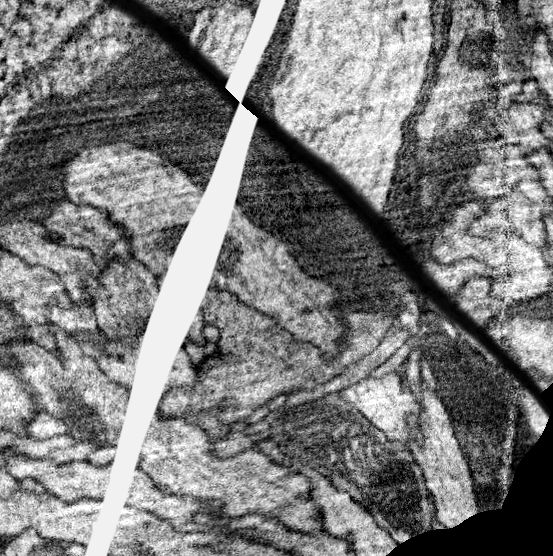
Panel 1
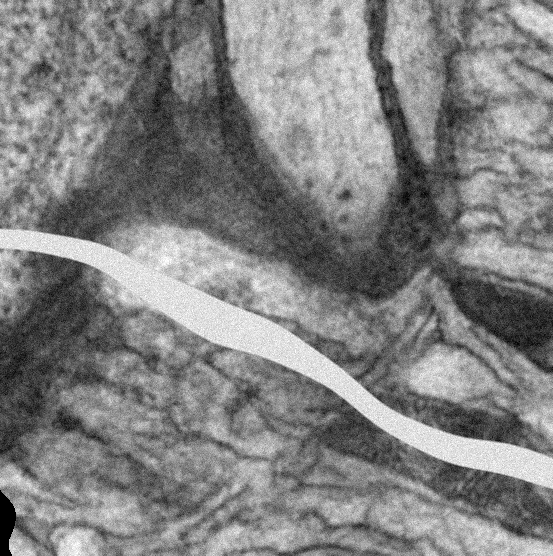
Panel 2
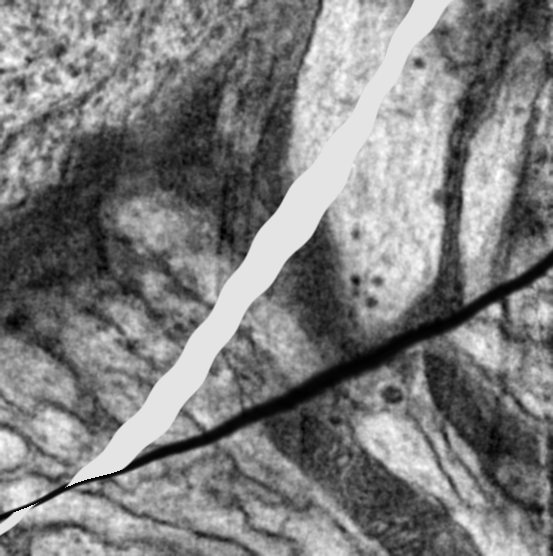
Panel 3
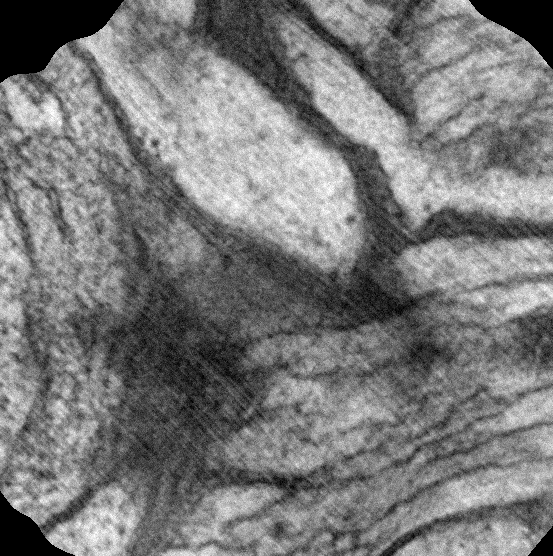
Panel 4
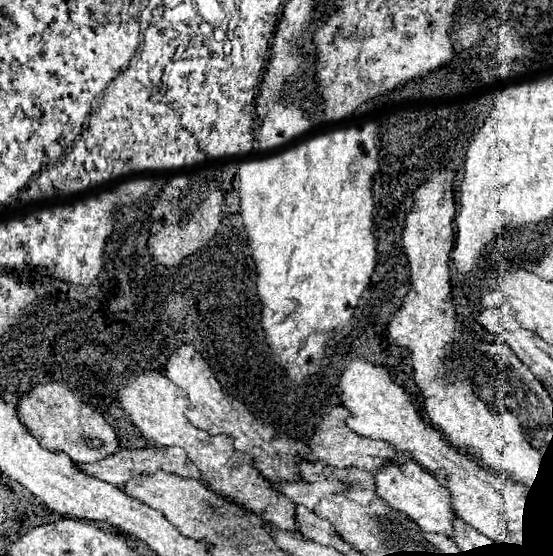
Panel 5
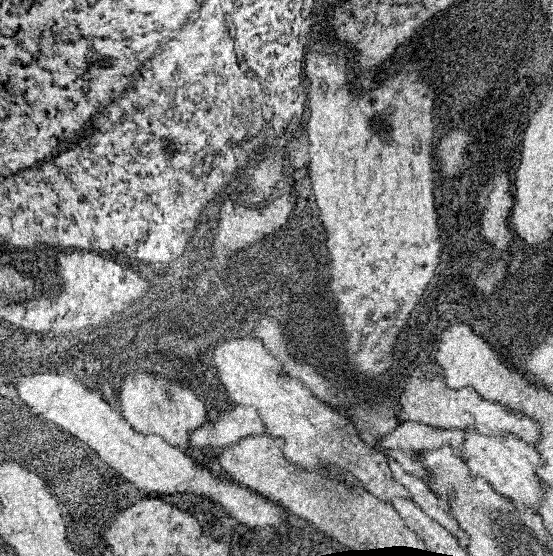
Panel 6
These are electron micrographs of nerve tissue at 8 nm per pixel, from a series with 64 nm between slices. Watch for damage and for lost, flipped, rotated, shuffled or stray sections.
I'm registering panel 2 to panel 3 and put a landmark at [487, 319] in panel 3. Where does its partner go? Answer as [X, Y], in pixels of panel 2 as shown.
[489, 230]

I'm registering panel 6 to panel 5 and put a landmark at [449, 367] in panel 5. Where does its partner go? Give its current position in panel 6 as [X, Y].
[527, 315]

